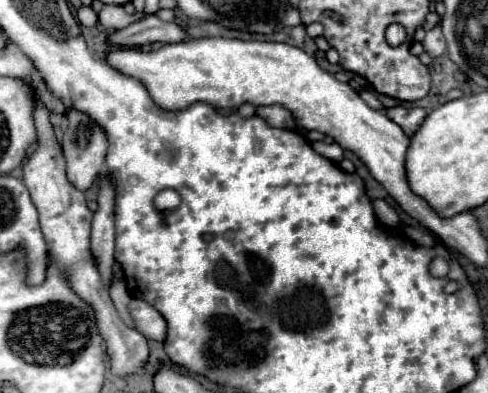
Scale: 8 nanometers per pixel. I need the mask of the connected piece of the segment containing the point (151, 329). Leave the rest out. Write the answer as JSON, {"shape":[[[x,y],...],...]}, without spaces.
{"shape":[[[133,299],[129,303],[129,311],[131,311],[131,317],[135,319],[137,331],[141,331],[147,339],[153,339],[153,341],[165,339],[167,325],[165,325],[165,319],[161,317],[161,313],[157,313],[157,309],[153,309],[143,299]]]}

